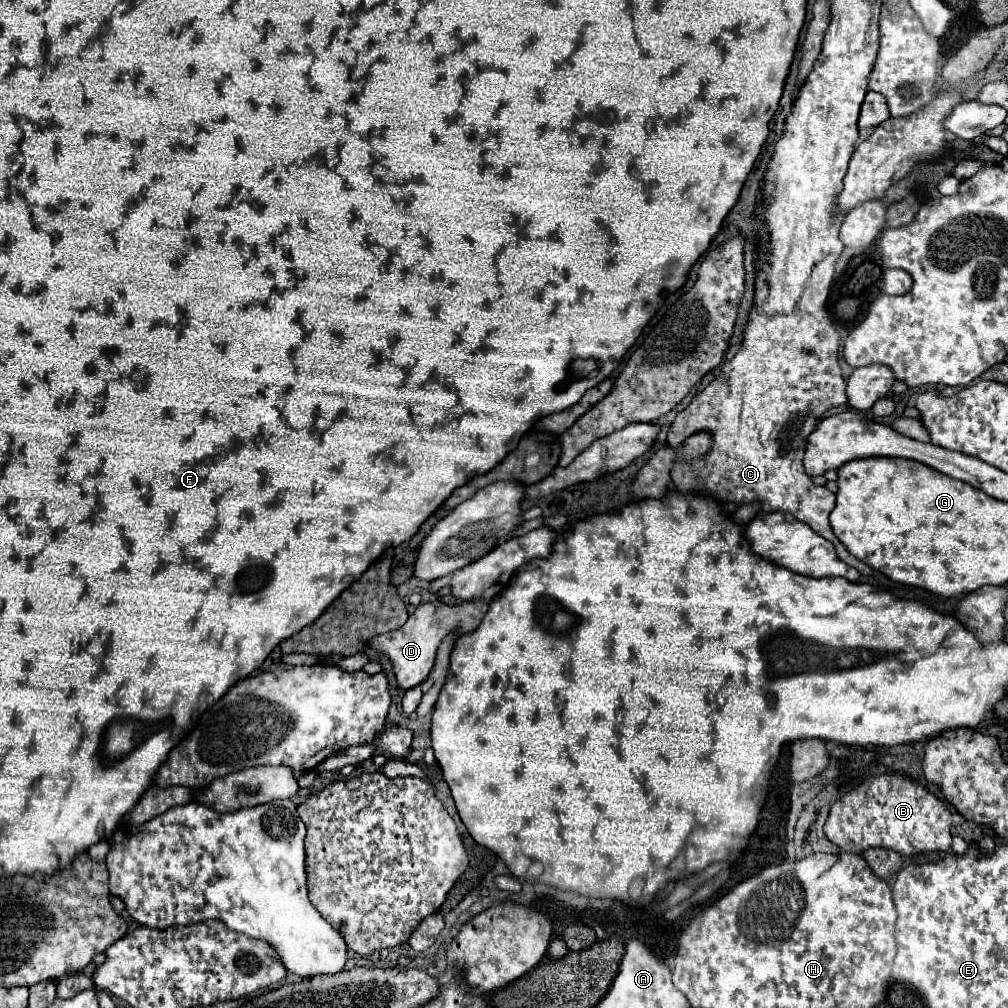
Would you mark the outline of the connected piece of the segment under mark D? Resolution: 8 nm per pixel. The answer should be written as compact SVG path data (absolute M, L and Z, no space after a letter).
M441 601L425 603L425 605L419 605L413 615L409 615L407 623L401 629L383 633L379 637L371 637L367 641L367 647L375 649L391 659L399 689L413 689L413 687L421 685L427 679L427 675L431 673L433 661L435 661L435 651L437 651L439 643L443 641L443 637L455 629L459 629L463 633L473 631L479 625L479 621L483 619L483 615L487 613L487 609L489 609L489 605L485 601L469 601L469 603L461 603L461 605L453 605L453 607L449 607Z

